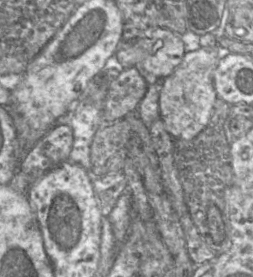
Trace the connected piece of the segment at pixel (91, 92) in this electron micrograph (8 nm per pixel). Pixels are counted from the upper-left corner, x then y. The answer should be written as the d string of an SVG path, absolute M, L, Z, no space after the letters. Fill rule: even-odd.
M114 54L114 56L108 60L104 69L89 81L86 89L81 93L70 112L59 117L56 121L57 123L68 124L73 131L73 146L68 160L79 164L88 171L90 171L92 168L90 148L93 137L103 121L103 107L108 91L107 87L122 70L123 68L120 66Z

